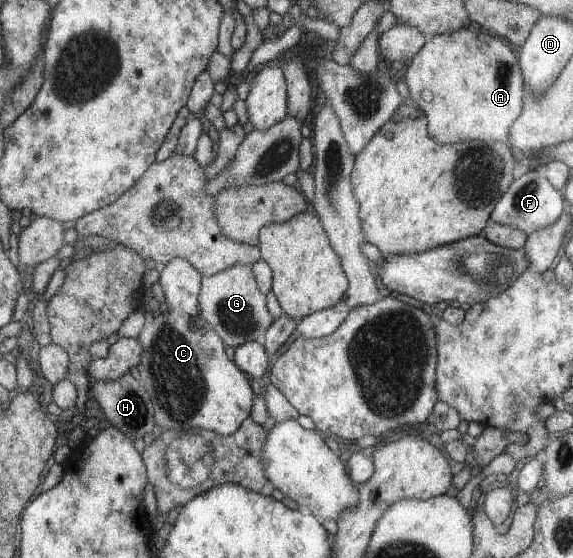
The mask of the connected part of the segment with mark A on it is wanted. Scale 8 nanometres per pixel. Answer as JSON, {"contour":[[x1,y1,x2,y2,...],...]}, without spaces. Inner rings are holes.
{"contour":[[476,25,474,27,463,26,461,29,448,34,427,36,422,48,410,59,410,65,407,66,403,82,408,87,410,99,418,105,419,109,428,119,428,135,434,142,438,144,460,144,464,141,477,140,486,144,505,144,509,139,511,126,521,116,523,109,523,95,526,92,524,89,524,79,520,75,520,71,521,69,518,69,518,65,516,65,516,57,510,51,508,45,504,45,500,39,496,39,496,36,488,35,488,32,484,33,481,27,476,27]]}

